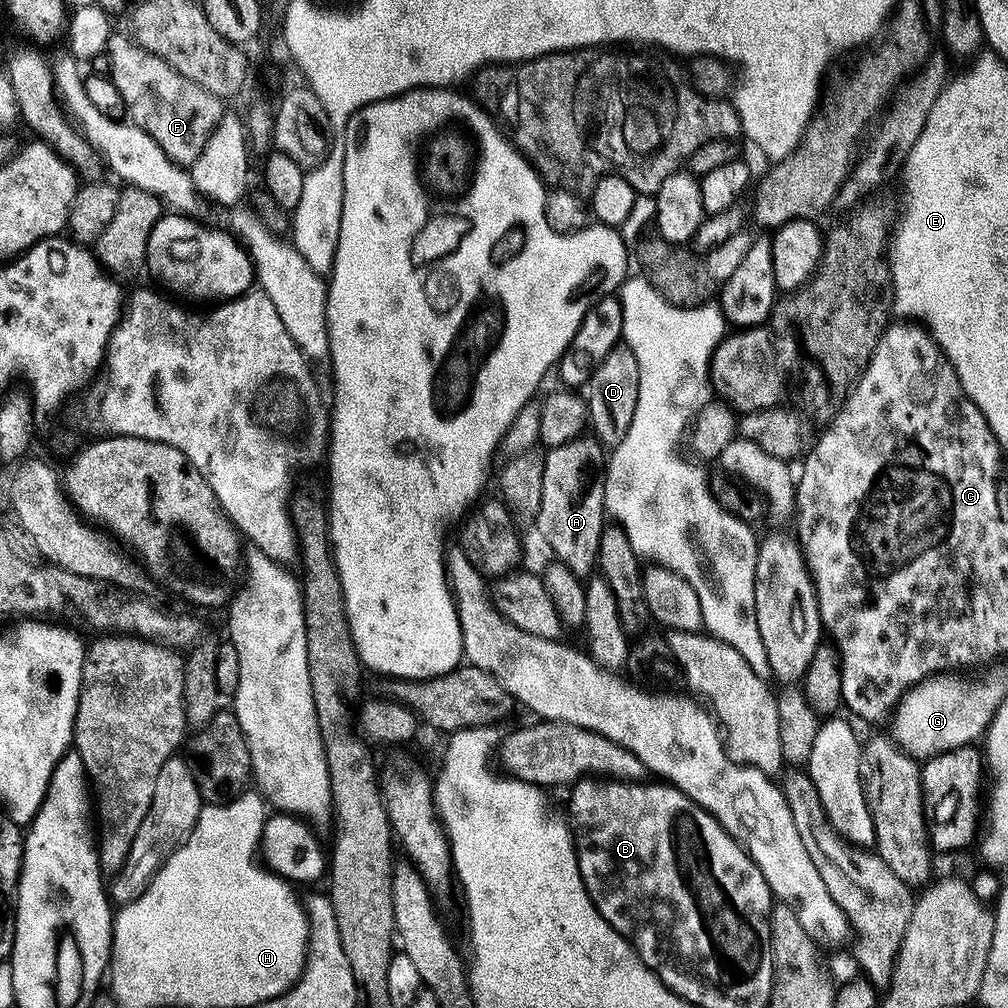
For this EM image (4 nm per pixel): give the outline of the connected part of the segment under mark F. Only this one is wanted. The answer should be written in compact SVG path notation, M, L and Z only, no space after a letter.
M127 35L108 37L107 75L118 86L127 119L138 125L175 164L191 166L207 144L225 105L214 94L202 90L190 78L178 74L158 54L143 48Z

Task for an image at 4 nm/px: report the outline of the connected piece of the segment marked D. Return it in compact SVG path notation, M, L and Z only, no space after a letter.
M623 342L612 348L604 360L593 369L592 376L586 383L586 401L590 428L600 444L615 446L622 442L631 418L634 417L634 408L638 401L638 380L638 361Z

